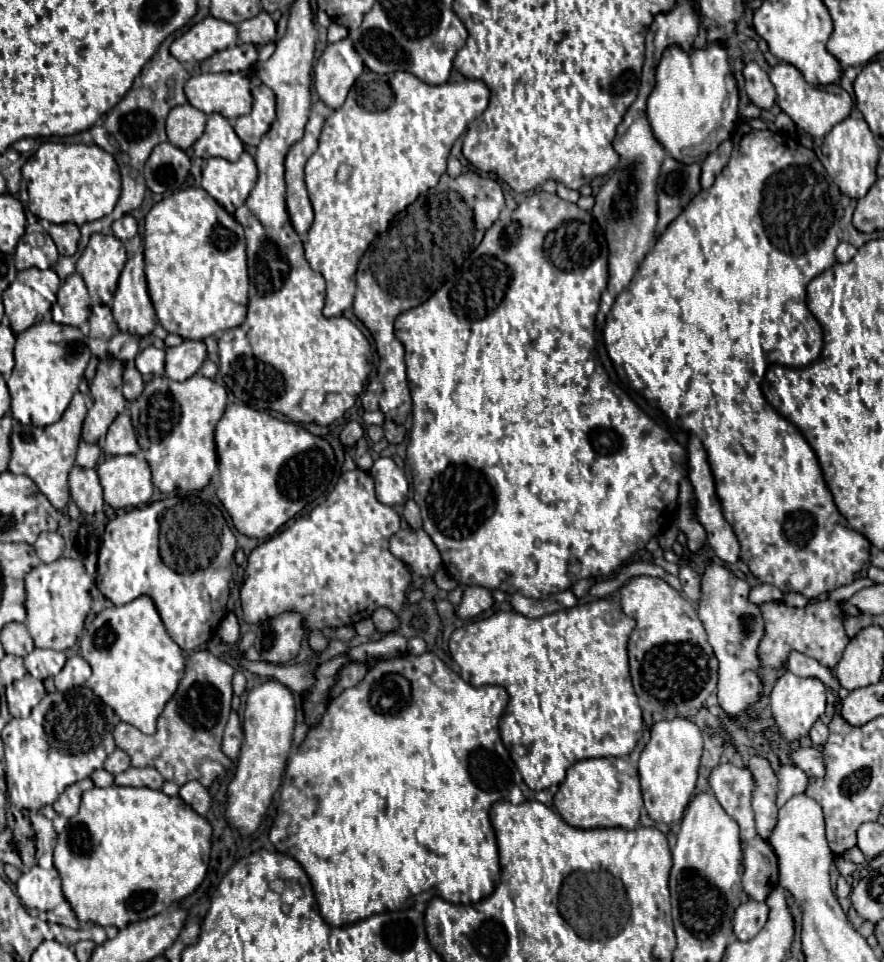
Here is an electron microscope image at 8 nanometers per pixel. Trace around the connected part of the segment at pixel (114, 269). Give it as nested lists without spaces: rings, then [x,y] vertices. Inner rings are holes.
[[[92,234],[76,270],[84,278],[88,292],[96,294],[102,304],[110,304],[124,264],[126,248],[116,236]]]

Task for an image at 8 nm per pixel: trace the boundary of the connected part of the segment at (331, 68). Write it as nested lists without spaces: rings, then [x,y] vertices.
[[[350,38],[328,44],[314,68],[314,88],[318,92],[318,98],[328,108],[338,110],[362,70],[364,62],[354,50]]]

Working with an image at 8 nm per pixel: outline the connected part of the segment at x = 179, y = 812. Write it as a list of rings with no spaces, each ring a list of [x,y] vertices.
[[[92,788],[82,794],[80,810],[66,824],[54,848],[54,866],[62,878],[62,890],[80,922],[126,928],[132,922],[164,912],[172,902],[190,896],[204,880],[210,862],[212,826],[196,814],[180,796],[166,796],[150,788]]]

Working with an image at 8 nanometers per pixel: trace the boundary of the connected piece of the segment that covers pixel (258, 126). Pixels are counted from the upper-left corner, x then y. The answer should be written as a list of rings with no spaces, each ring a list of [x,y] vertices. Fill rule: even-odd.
[[[260,84],[252,88],[252,96],[254,96],[252,112],[248,116],[236,118],[234,122],[234,130],[246,146],[258,146],[260,138],[268,132],[268,128],[276,118],[276,110],[274,110],[276,98],[268,86]]]

